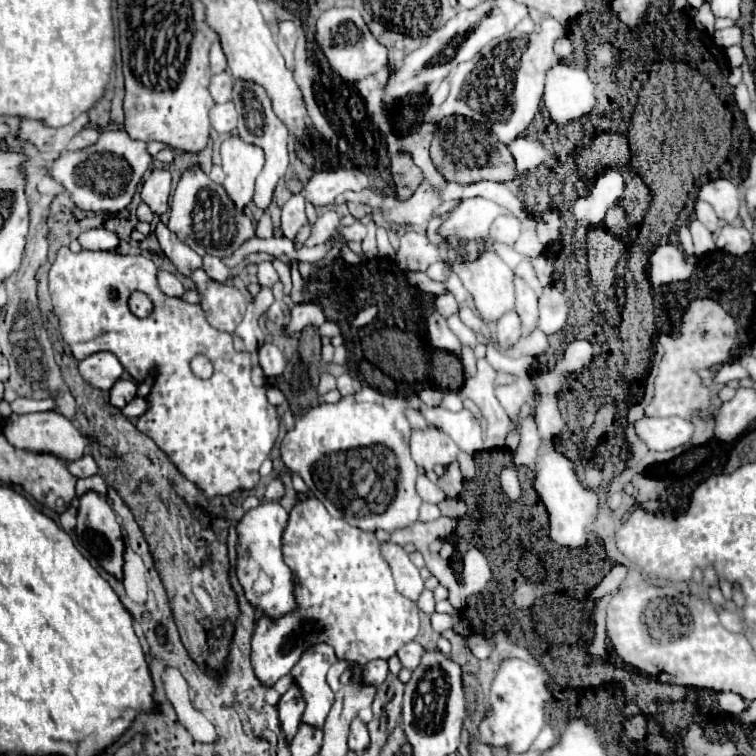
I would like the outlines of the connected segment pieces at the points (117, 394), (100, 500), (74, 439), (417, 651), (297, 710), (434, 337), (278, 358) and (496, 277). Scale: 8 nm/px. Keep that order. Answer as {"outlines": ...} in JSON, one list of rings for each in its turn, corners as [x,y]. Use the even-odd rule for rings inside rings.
{"outlines":[[[[120,379],[112,389],[110,389],[110,403],[118,409],[122,409],[124,405],[128,405],[138,391],[138,383],[136,381],[124,381]]],[[[94,491],[80,497],[76,537],[78,537],[78,543],[98,561],[98,565],[106,573],[110,573],[112,577],[122,581],[122,577],[124,577],[122,575],[122,567],[124,567],[124,533],[122,533],[122,527],[116,519],[116,513],[110,507],[110,503],[104,497],[96,495]]],[[[42,411],[42,413],[28,413],[28,415],[10,415],[2,425],[4,437],[12,447],[20,447],[24,451],[48,451],[50,455],[56,455],[64,461],[76,461],[84,455],[84,435],[78,431],[78,427],[62,417],[56,411]]],[[[416,641],[404,645],[404,647],[398,651],[398,657],[400,657],[402,665],[404,665],[406,669],[410,669],[410,671],[414,671],[414,669],[420,665],[422,655],[424,655],[424,647],[422,647],[420,643],[416,643]]],[[[292,685],[278,701],[278,715],[280,715],[280,727],[288,741],[294,739],[298,725],[302,723],[304,715],[304,699],[296,685]]],[[[436,309],[434,313],[428,317],[428,331],[430,331],[430,341],[436,349],[442,349],[442,351],[448,351],[456,357],[462,355],[462,343],[458,341],[458,337],[448,329],[446,325],[446,319],[442,319]]],[[[264,343],[258,353],[260,353],[260,367],[264,369],[266,377],[278,377],[284,371],[286,359],[276,345]]],[[[486,251],[482,253],[482,257],[474,263],[464,263],[464,265],[454,265],[454,273],[462,279],[464,287],[470,291],[476,311],[480,313],[480,317],[488,323],[498,321],[504,313],[514,311],[516,305],[516,297],[514,297],[514,279],[512,279],[512,271],[510,267],[494,253],[494,251]]]]}

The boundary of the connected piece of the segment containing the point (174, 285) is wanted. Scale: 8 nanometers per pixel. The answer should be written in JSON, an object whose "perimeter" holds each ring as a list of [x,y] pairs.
{"perimeter":[[[158,271],[158,287],[169,297],[180,297],[184,293],[182,283],[178,281],[178,277],[168,273],[168,271]]]}

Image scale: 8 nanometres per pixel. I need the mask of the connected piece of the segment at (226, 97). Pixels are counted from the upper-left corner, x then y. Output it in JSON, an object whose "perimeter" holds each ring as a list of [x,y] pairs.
{"perimeter":[[[224,71],[220,75],[214,75],[212,77],[212,83],[210,83],[210,93],[212,93],[212,99],[216,103],[226,103],[232,99],[232,85],[234,85],[234,77],[230,71]]]}

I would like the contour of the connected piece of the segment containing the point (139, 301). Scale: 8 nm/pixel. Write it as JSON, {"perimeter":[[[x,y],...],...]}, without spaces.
{"perimeter":[[[134,293],[132,297],[130,297],[130,309],[132,309],[132,313],[134,315],[138,315],[138,317],[146,317],[146,315],[150,315],[150,311],[152,311],[152,301],[144,295],[144,293]]]}

